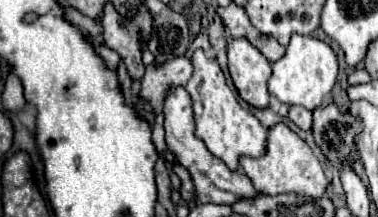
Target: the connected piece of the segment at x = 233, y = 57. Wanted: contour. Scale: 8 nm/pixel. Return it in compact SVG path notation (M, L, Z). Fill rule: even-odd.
M236 38L228 44L228 68L240 98L254 108L268 108L268 80L272 76L272 64L262 56L262 52L248 40Z

